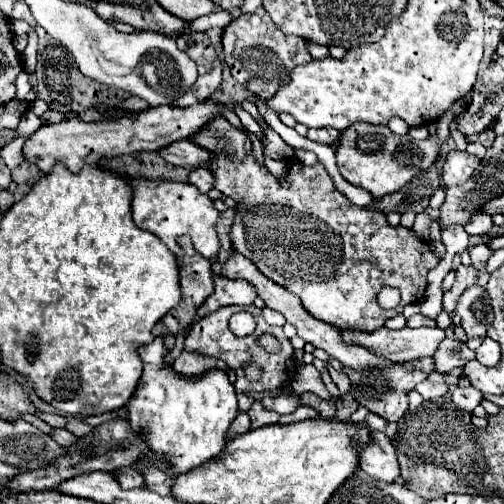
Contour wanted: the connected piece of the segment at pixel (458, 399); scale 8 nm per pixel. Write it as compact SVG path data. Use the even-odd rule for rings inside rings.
M473 386L471 388L455 388L453 390L453 402L463 412L473 414L473 410L479 406L481 400L483 400L483 394L477 388L473 388Z

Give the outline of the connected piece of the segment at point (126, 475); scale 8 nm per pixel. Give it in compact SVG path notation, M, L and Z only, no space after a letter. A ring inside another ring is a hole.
M119 468L119 470L113 472L113 476L119 482L119 486L125 488L125 490L127 488L143 488L145 486L143 476L137 470L133 470L133 468Z

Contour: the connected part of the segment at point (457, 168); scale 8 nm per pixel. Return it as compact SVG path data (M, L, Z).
M451 150L443 162L443 182L445 186L457 186L463 184L479 166L479 158L471 156L469 152Z

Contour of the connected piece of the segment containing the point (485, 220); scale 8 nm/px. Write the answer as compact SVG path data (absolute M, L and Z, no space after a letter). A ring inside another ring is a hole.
M479 214L475 216L467 226L465 230L471 234L471 236L483 236L483 234L489 234L493 232L493 218L489 214Z

